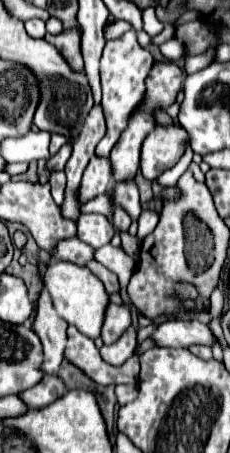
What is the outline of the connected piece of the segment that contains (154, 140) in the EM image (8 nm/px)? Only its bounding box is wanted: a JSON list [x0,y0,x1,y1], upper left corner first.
[141,126,189,180]

